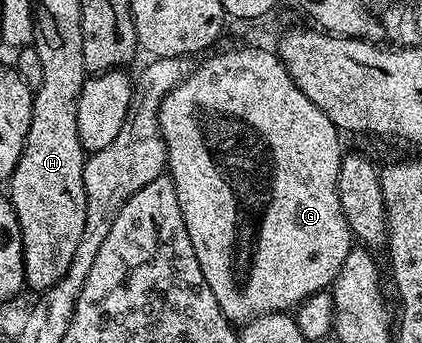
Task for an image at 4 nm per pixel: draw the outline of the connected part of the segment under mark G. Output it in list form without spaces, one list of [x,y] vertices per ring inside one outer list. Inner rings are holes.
[[[245,46],[242,50],[225,50],[222,54],[212,54],[204,59],[206,62],[202,66],[194,65],[189,75],[165,97],[159,108],[159,128],[165,141],[167,174],[177,189],[183,224],[187,224],[191,248],[195,248],[195,260],[199,260],[203,276],[207,276],[207,284],[211,284],[211,292],[215,292],[215,300],[219,300],[223,316],[229,319],[230,323],[244,324],[264,314],[292,311],[312,294],[329,290],[337,279],[343,260],[347,260],[349,251],[354,249],[355,239],[349,233],[349,225],[339,204],[337,181],[343,149],[341,150],[342,135],[336,124],[318,106],[311,104],[311,100],[307,100],[303,92],[299,92],[295,80],[291,80],[287,68],[274,51],[272,54],[271,51],[260,50],[257,46]]]

